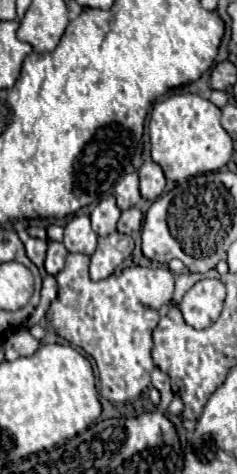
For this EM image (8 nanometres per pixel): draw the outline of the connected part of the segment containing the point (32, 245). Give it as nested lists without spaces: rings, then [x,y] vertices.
[[[28,238],[28,242],[26,242],[26,254],[38,266],[38,270],[42,272],[42,276],[44,276],[46,248],[48,248],[48,242],[46,240],[40,240],[40,238]]]

